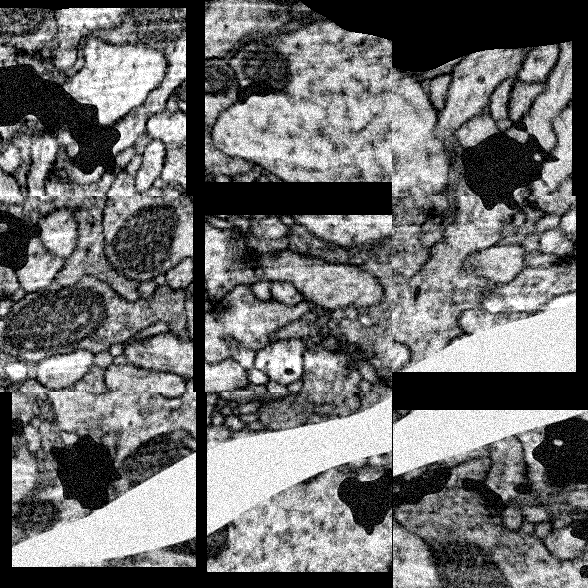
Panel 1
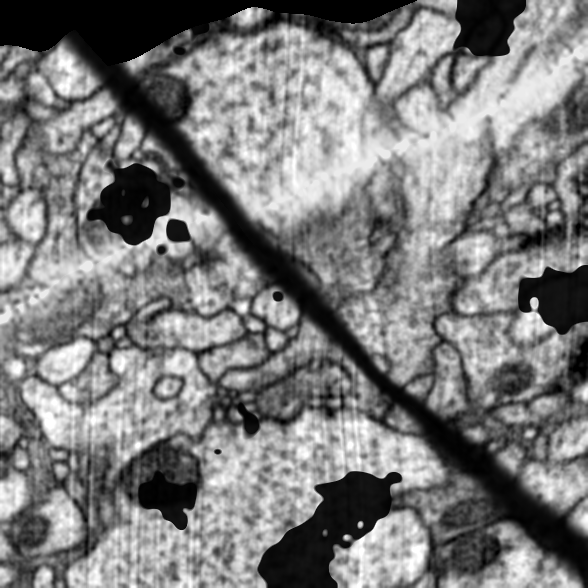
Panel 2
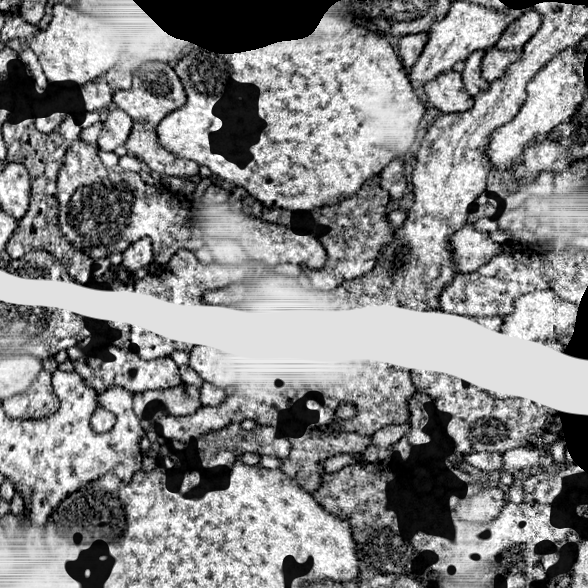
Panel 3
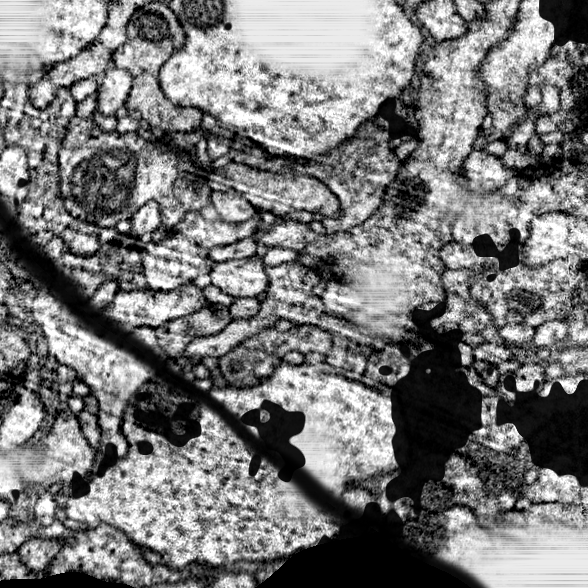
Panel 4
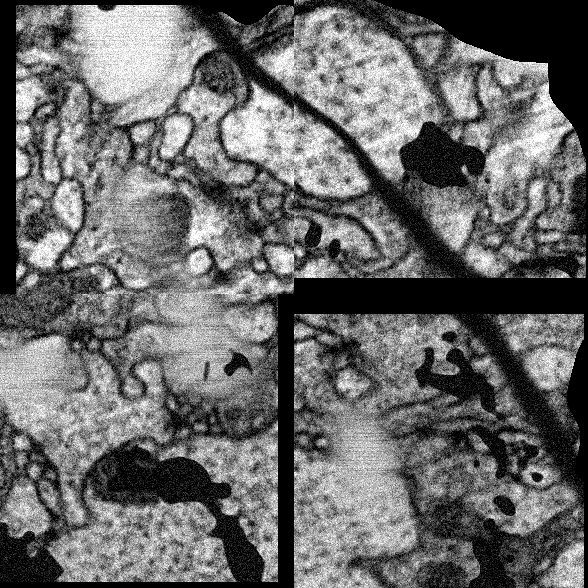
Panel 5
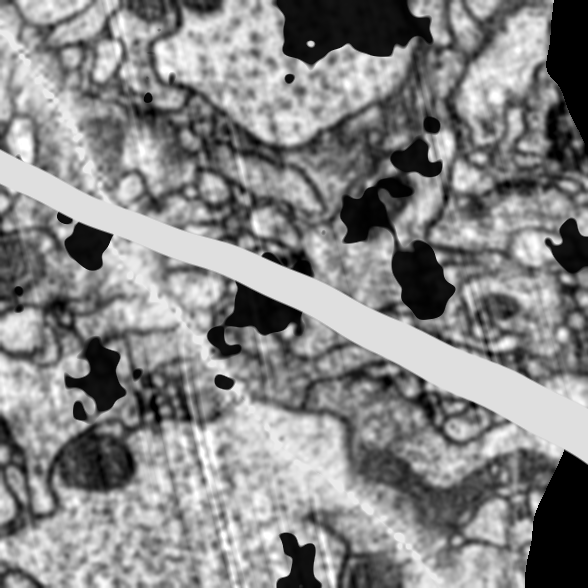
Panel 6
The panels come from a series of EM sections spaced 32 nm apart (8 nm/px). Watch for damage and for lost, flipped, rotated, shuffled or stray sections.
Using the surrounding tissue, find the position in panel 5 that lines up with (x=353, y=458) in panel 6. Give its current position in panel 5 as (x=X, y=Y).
(x=422, y=515)

